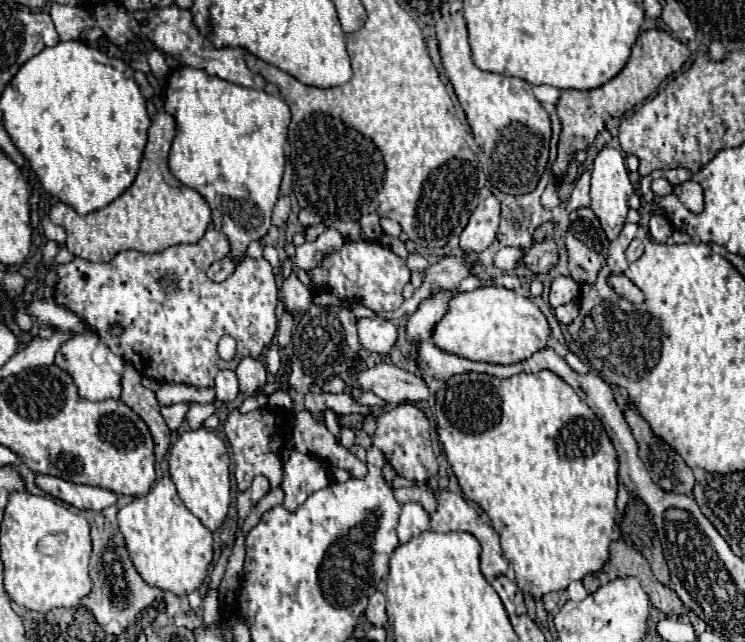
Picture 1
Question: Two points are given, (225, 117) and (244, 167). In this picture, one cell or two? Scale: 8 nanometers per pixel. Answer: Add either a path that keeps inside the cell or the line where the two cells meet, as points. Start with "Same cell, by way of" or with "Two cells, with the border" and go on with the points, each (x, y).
Same cell, by way of (224, 143)

